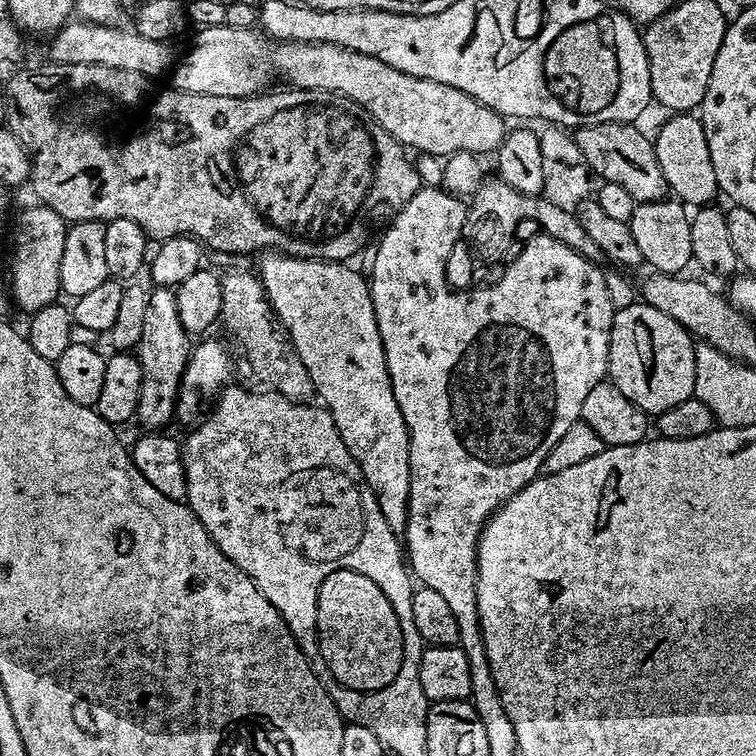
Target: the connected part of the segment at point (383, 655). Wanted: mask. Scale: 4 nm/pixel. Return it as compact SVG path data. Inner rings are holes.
M332 571L319 588L316 603L316 634L325 669L344 688L376 692L397 677L404 657L401 623L373 579L357 571Z

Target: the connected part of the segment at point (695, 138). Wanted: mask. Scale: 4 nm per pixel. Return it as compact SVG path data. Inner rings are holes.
M672 114L654 136L658 166L666 178L671 195L688 206L708 206L718 196L714 178L714 162L710 162L710 146L706 146L706 134L702 122L692 114Z

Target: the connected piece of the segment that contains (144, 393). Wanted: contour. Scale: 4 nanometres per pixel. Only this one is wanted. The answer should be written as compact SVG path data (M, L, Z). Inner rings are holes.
M153 287L148 293L142 338L134 349L142 366L142 390L138 394L135 419L144 430L160 430L163 424L173 423L176 401L180 395L180 380L192 355L194 344L178 318L178 302L173 289Z

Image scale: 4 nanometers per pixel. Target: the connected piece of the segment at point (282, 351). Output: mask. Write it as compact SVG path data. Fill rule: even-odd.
M232 272L223 277L224 301L220 310L220 320L228 332L236 339L238 347L244 351L248 368L261 380L265 389L276 392L291 400L308 402L316 396L316 387L294 346L288 338L284 323L276 317L270 306L264 287L255 275L248 272Z

